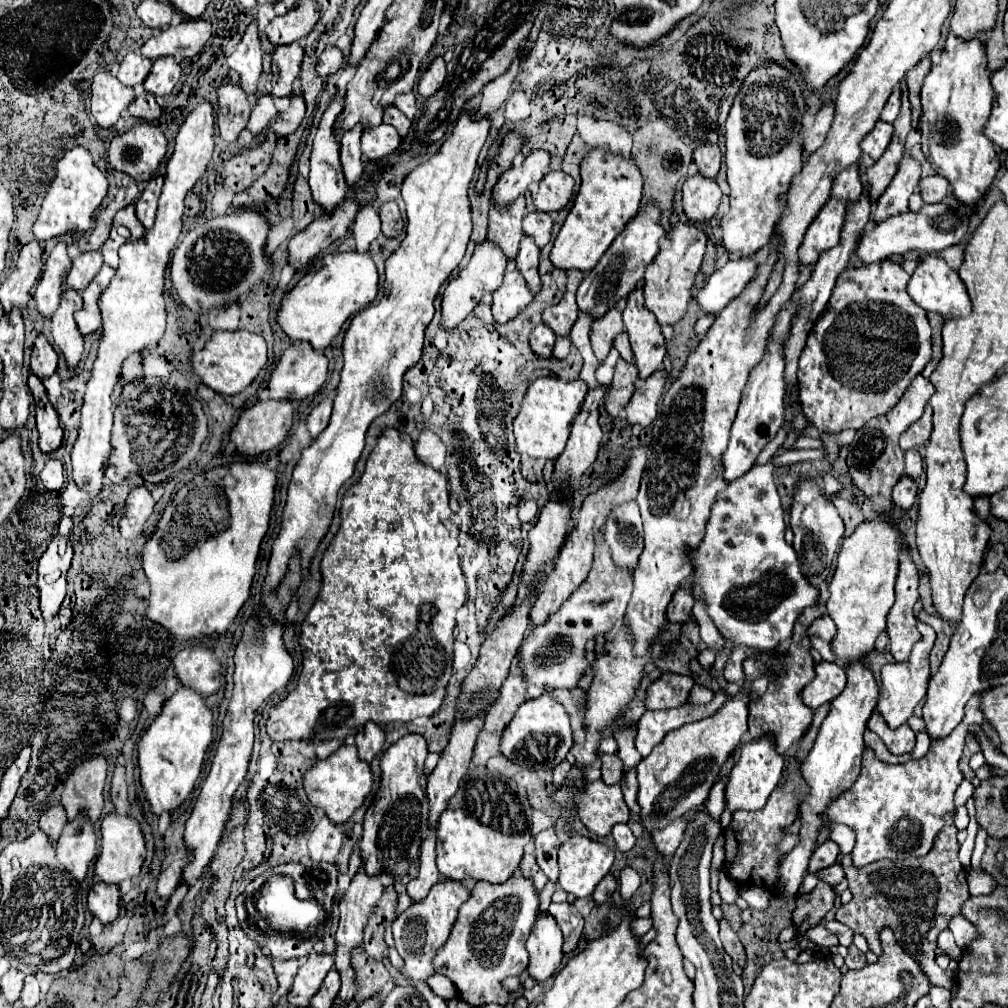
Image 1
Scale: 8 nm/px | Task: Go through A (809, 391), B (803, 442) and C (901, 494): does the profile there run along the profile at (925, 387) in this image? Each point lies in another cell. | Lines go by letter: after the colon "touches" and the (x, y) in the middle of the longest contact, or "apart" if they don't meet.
A: touches (892, 407)
B: apart
C: touches (893, 487)

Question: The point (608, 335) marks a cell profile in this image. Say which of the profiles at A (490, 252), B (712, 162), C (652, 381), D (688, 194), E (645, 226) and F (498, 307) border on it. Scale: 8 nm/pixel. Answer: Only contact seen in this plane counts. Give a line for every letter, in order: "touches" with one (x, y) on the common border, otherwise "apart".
A: apart
B: apart
C: apart
D: apart
E: touches (609, 309)
F: apart

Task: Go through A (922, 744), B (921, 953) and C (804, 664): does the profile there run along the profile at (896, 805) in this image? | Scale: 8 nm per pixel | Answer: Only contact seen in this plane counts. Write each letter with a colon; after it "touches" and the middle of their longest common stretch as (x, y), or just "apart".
A: touches (924, 755)
B: touches (899, 857)
C: apart

